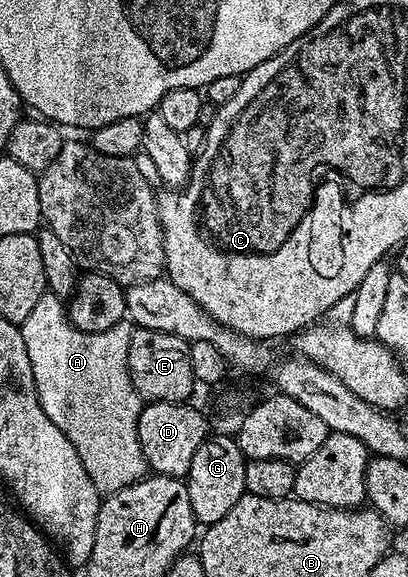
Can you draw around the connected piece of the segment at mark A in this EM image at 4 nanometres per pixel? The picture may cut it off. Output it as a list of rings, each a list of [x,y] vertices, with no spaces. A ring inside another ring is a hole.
[[[48,290],[36,301],[36,306],[28,310],[28,318],[24,318],[20,327],[24,346],[28,350],[28,362],[32,362],[40,406],[44,406],[44,414],[48,414],[50,421],[64,430],[68,442],[76,446],[76,454],[80,454],[80,462],[84,462],[84,470],[88,470],[88,478],[92,478],[99,493],[119,492],[121,488],[143,479],[148,469],[140,450],[138,419],[144,401],[136,394],[128,370],[131,325],[123,322],[112,326],[112,330],[82,332],[68,318],[68,308],[63,297]]]

